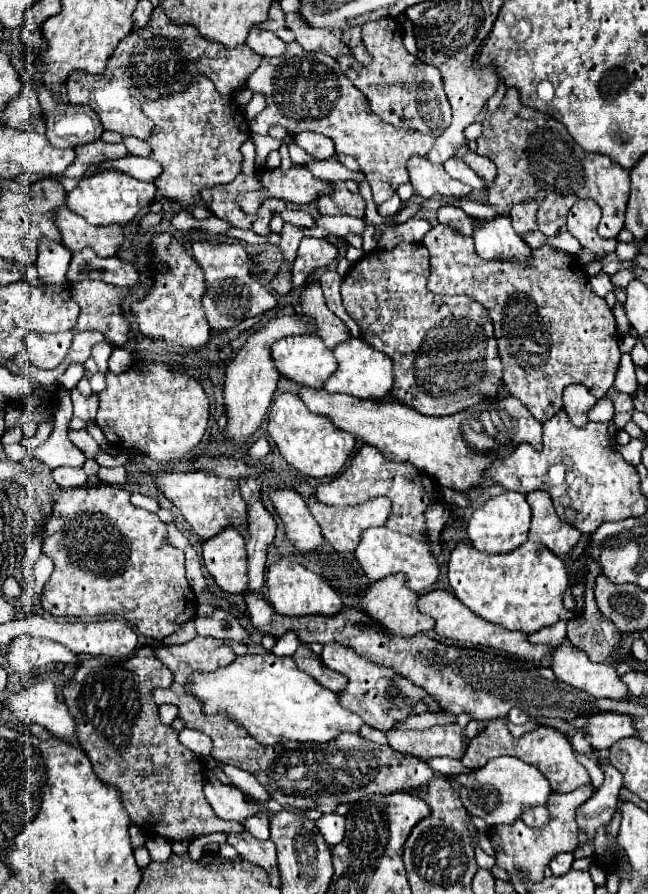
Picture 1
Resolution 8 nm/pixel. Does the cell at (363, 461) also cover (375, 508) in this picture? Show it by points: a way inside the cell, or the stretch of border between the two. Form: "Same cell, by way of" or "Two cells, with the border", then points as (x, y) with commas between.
Two cells, with the border (314, 497), (319, 501), (319, 504), (342, 508), (345, 506), (361, 505), (370, 499), (386, 496), (391, 501), (391, 511), (385, 526)

